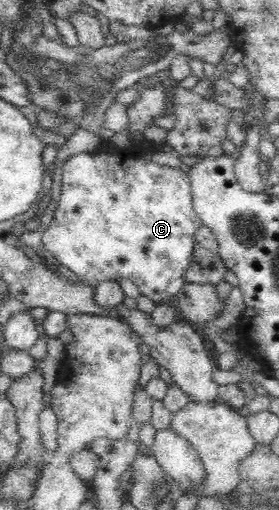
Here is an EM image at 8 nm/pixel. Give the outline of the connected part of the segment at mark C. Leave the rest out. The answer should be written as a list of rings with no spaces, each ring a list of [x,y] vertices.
[[[146,138],[143,141],[129,140],[123,147],[115,147],[108,142],[103,142],[99,152],[79,153],[69,158],[65,163],[60,164],[63,168],[63,173],[61,174],[61,196],[59,196],[59,202],[57,209],[54,211],[53,219],[42,234],[42,242],[44,247],[57,259],[60,265],[74,272],[86,285],[96,287],[104,280],[127,278],[139,287],[142,295],[161,304],[164,300],[177,296],[178,292],[186,286],[185,272],[189,270],[191,260],[193,260],[194,234],[198,231],[199,227],[205,224],[202,223],[202,220],[194,211],[191,197],[191,181],[189,181],[185,168],[171,168],[171,166],[161,166],[161,164],[157,165],[151,162],[151,154],[155,152],[156,147],[156,143],[148,141]]]

